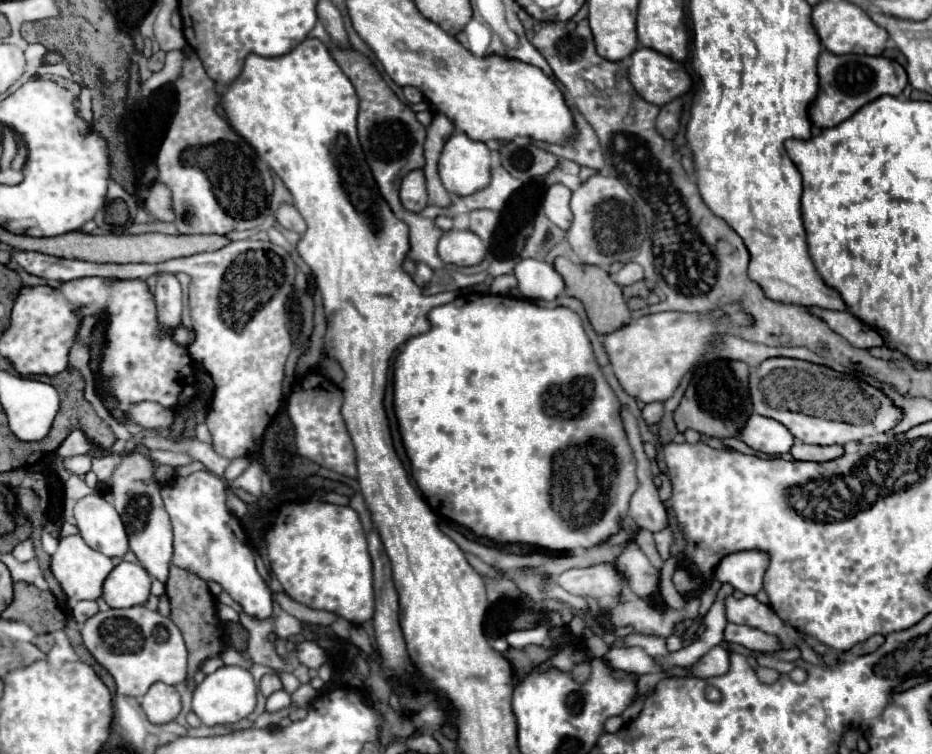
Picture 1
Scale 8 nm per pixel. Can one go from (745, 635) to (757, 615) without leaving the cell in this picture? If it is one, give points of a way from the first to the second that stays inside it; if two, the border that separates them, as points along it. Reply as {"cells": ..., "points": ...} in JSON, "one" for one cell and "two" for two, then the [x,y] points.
{"cells":"two","points":[[728,623],[752,626],[767,634],[774,634],[779,637],[784,649]]}

